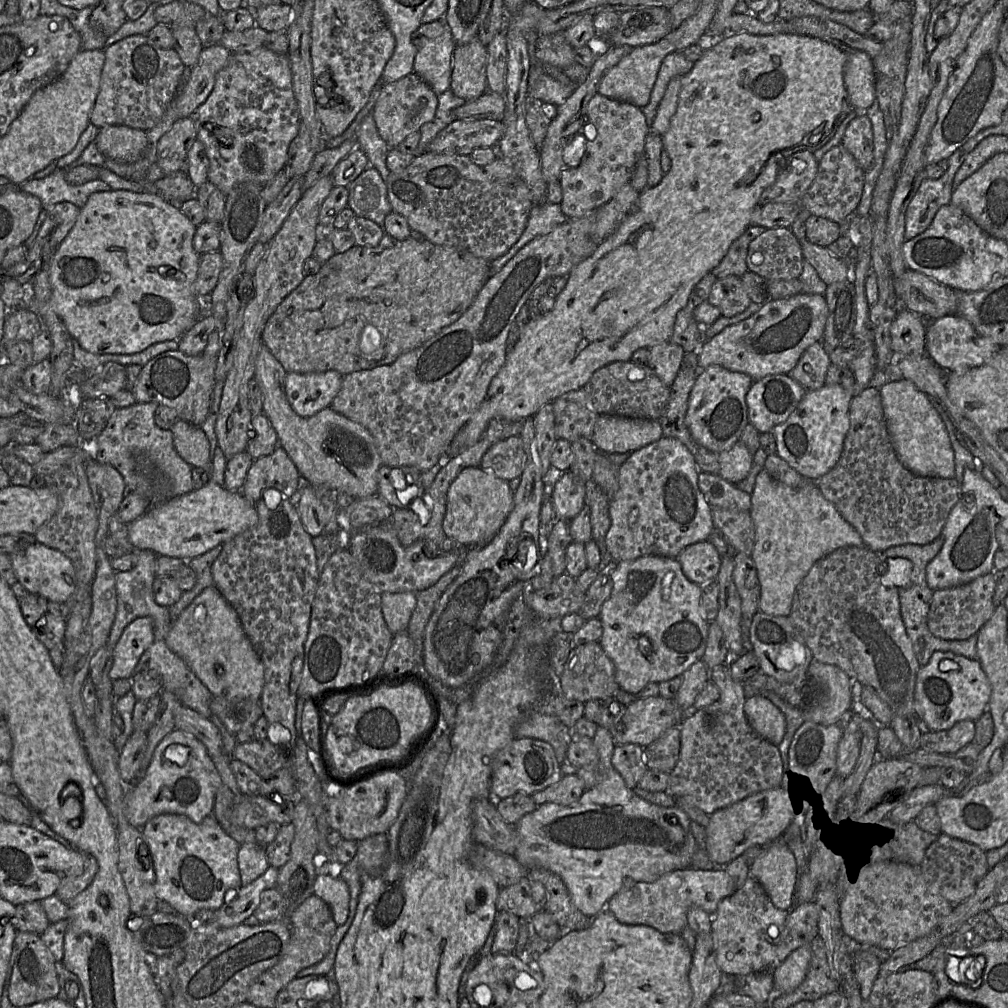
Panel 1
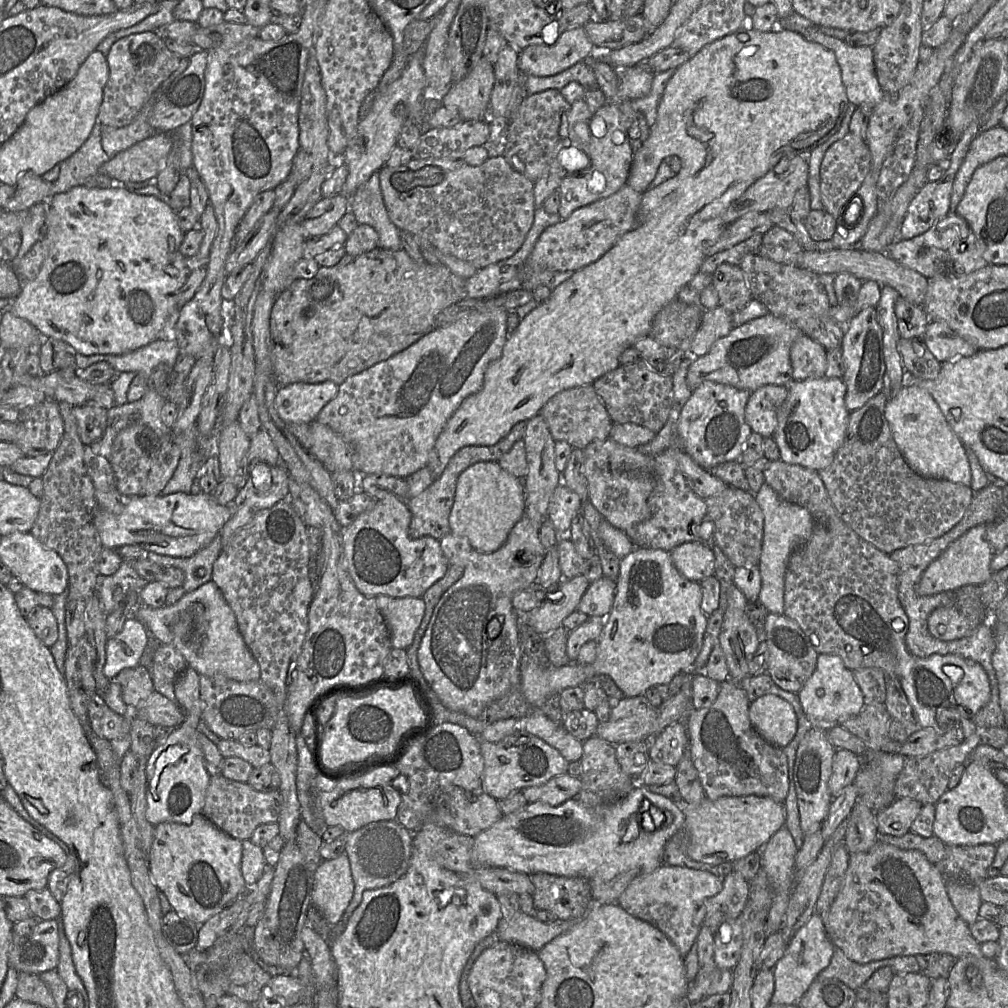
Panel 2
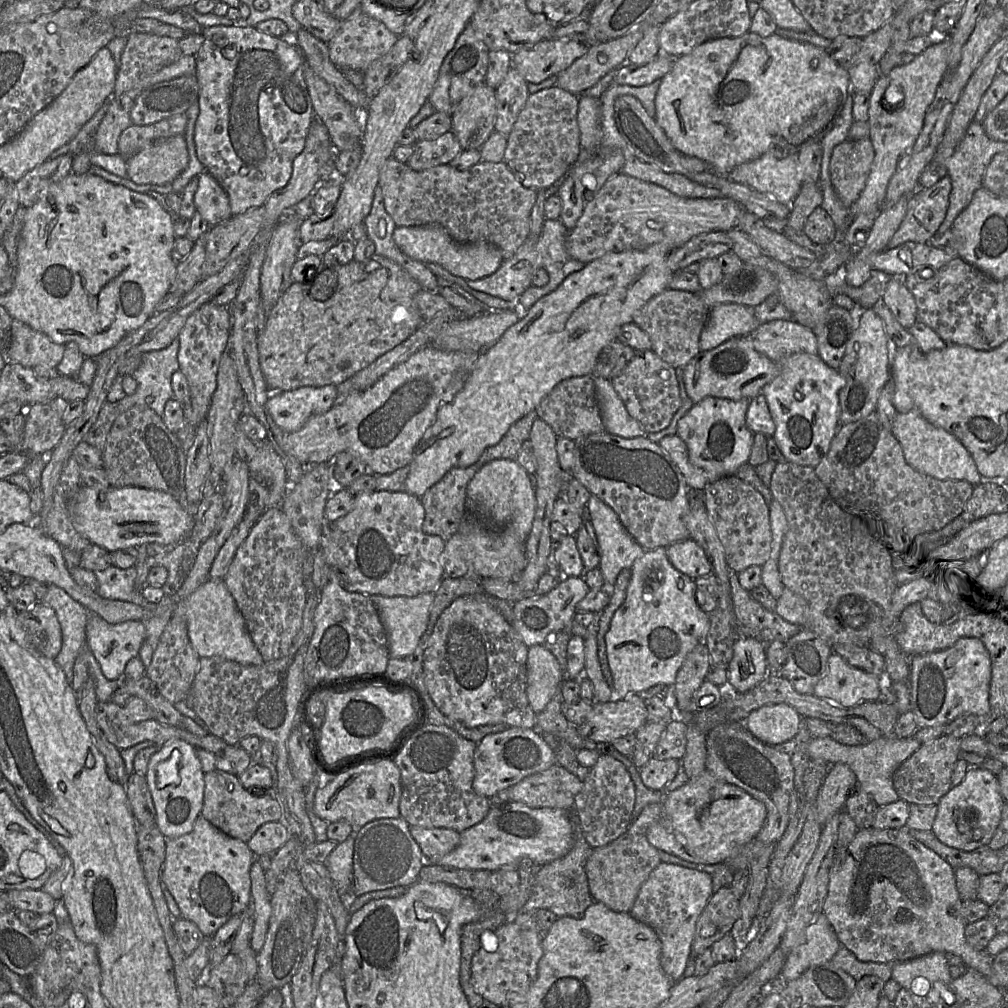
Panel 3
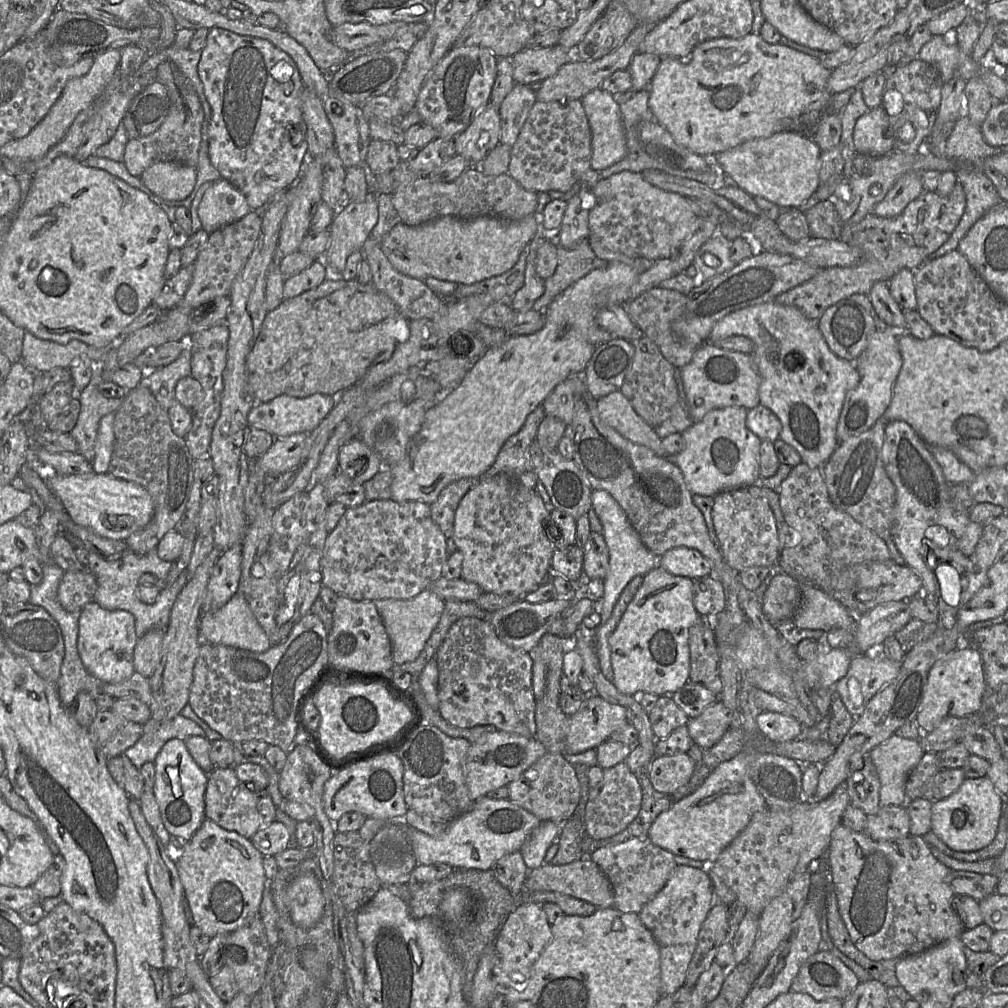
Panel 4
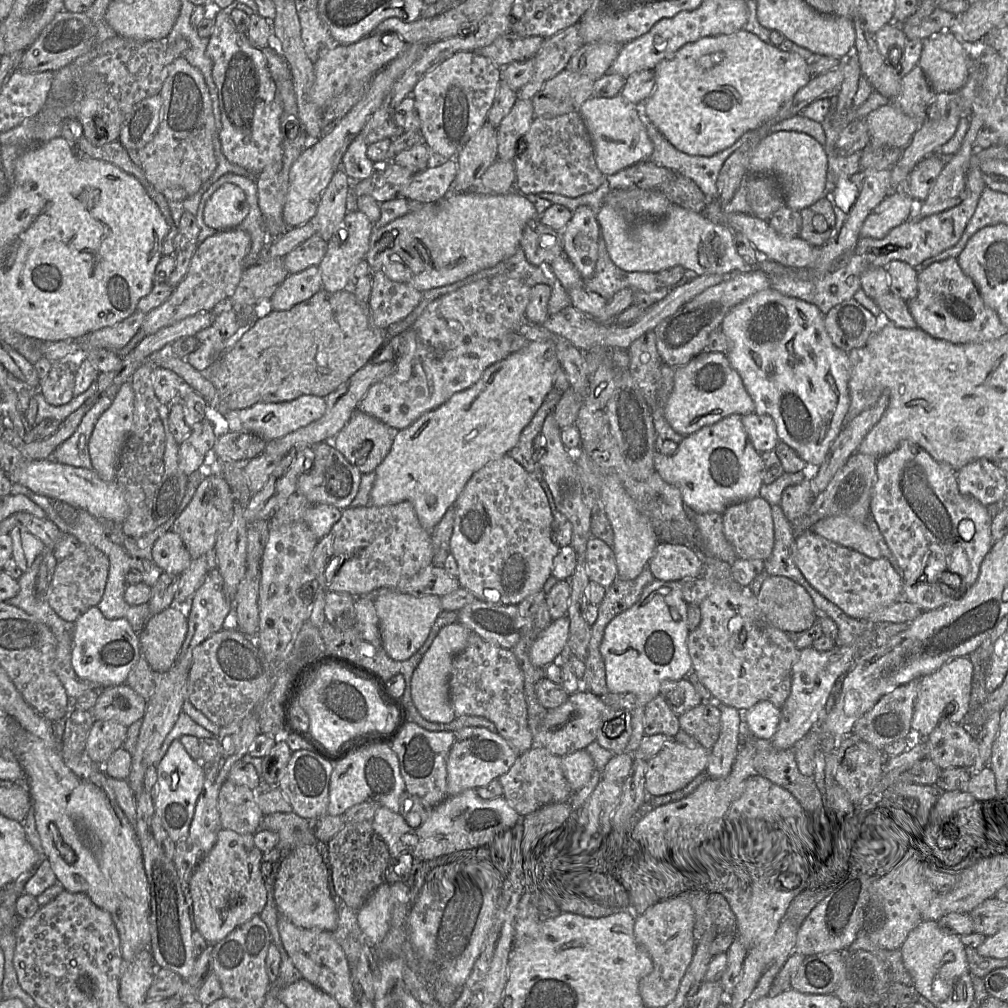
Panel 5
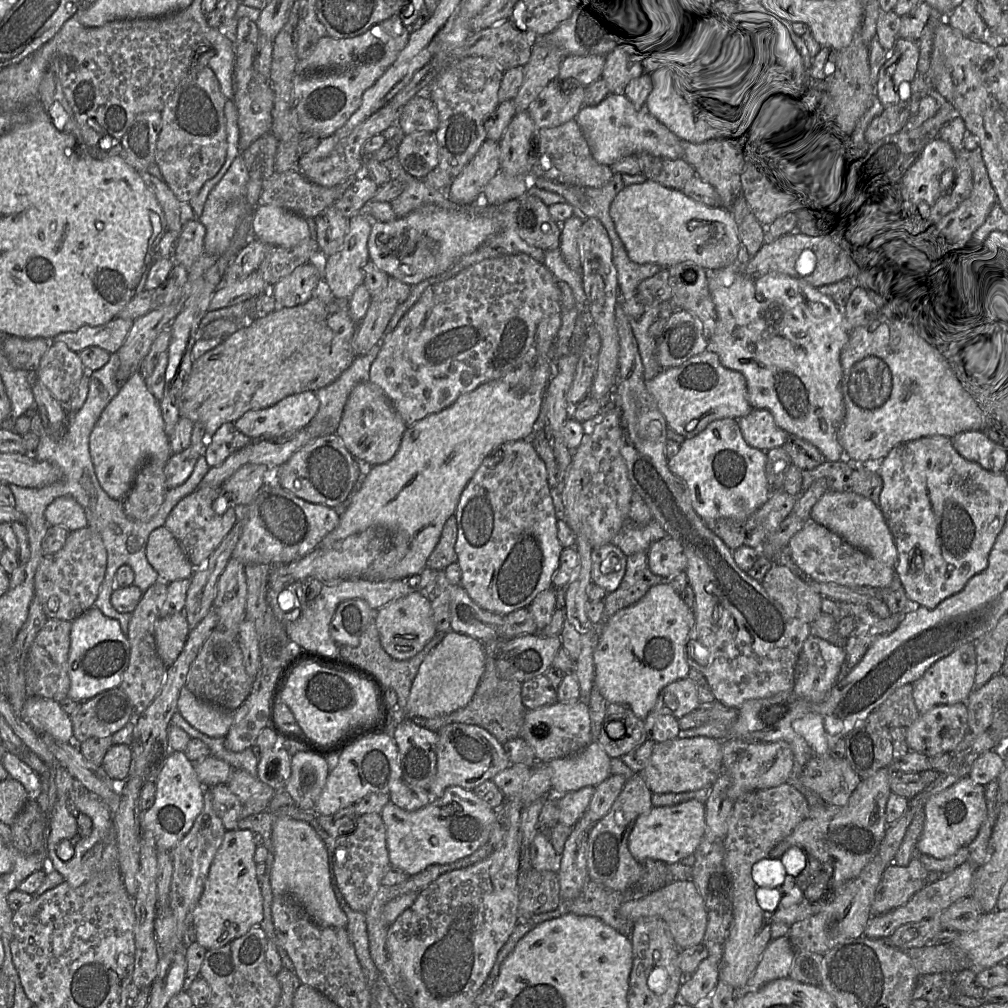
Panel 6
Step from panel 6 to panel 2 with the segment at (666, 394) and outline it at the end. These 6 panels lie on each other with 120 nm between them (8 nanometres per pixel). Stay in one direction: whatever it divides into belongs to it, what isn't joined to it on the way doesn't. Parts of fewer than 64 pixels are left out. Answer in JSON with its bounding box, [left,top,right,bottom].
[687,312,802,392]

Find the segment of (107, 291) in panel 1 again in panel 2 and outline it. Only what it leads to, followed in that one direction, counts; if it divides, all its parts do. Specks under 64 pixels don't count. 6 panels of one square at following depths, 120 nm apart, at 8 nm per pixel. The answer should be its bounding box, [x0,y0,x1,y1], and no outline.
[8,186,191,355]

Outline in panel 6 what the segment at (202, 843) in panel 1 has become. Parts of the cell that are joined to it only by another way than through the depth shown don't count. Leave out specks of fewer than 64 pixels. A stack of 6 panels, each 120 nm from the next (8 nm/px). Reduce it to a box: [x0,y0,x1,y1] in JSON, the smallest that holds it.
[193,830,263,950]

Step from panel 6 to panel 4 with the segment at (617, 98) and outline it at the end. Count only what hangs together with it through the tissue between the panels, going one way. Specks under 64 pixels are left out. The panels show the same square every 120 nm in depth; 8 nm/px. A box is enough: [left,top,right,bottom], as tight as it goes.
[582,90,627,171]

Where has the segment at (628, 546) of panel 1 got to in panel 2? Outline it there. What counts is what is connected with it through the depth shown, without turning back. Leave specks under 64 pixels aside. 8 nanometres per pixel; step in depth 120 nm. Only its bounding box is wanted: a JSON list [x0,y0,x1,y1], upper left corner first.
[624,451,713,552]

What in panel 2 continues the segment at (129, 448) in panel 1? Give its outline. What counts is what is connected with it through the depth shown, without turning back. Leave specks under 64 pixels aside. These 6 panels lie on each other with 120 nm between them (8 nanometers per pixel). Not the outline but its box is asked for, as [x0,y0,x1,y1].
[91,389,206,494]

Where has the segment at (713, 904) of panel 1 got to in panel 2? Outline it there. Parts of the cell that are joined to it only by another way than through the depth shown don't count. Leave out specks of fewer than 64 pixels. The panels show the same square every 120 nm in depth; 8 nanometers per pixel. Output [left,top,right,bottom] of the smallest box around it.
[617,864,723,958]

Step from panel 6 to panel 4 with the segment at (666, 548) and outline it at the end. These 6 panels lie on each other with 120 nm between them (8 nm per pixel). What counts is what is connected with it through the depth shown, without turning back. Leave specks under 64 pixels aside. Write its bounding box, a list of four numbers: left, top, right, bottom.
[657,545,713,579]

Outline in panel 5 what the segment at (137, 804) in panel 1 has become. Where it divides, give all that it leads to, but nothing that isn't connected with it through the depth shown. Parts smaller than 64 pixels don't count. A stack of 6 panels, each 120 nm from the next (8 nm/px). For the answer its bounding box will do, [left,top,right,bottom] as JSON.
[153,739,204,843]

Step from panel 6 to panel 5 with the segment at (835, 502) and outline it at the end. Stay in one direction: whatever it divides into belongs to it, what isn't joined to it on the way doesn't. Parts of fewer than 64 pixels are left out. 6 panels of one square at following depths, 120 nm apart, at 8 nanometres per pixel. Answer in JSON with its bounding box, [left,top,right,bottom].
[811,516,881,558]

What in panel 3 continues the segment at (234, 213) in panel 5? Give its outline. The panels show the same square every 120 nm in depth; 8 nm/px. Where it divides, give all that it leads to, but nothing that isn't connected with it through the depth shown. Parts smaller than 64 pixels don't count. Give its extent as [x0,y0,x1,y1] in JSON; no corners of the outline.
[194,172,233,227]

